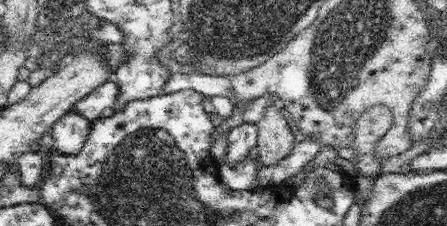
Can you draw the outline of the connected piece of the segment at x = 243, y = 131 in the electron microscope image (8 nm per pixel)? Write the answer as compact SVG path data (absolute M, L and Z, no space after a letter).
M242 122L228 132L225 163L236 163L254 154L258 139L258 126Z

